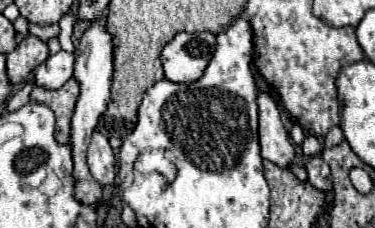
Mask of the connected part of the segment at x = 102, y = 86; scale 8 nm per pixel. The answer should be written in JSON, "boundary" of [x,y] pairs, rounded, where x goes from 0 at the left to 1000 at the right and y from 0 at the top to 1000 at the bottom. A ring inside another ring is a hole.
{"boundary":[[[264,75],[237,101],[227,145],[211,171],[211,206],[200,224],[200,346],[216,373],[216,417],[205,434],[205,469],[189,522],[189,636],[195,636],[195,706],[200,706],[200,864],[221,890],[264,890],[269,882],[269,811],[248,794],[237,741],[232,741],[232,645],[237,601],[259,557],[264,513],[285,478],[291,452],[291,390],[301,346],[301,154],[285,136],[280,75]]]}

